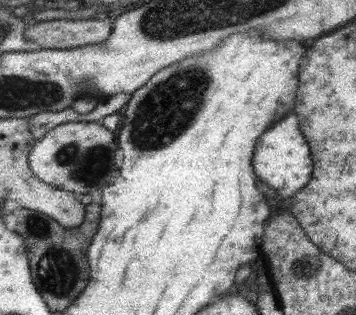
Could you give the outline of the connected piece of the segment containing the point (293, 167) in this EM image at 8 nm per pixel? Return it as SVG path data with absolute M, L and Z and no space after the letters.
M288 114L288 118L280 120L276 126L268 129L260 138L260 150L256 150L256 174L260 174L262 181L276 190L274 206L286 206L290 196L302 190L312 178L312 158L310 146L304 140L296 114Z

